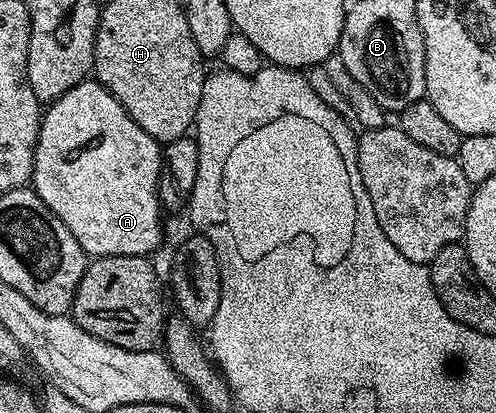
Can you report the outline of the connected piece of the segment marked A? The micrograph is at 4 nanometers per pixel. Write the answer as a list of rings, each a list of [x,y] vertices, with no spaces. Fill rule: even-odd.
[[[88,80],[69,88],[61,95],[56,102],[50,103],[42,111],[41,121],[39,123],[39,135],[35,145],[35,159],[31,169],[30,185],[33,187],[37,197],[46,204],[48,208],[73,232],[77,244],[89,256],[102,256],[104,254],[120,254],[121,256],[151,256],[154,250],[158,248],[159,241],[163,238],[163,218],[161,207],[159,205],[159,168],[161,165],[161,146],[156,142],[153,136],[146,134],[140,126],[125,112],[125,108],[116,98],[111,95],[98,80]]]

